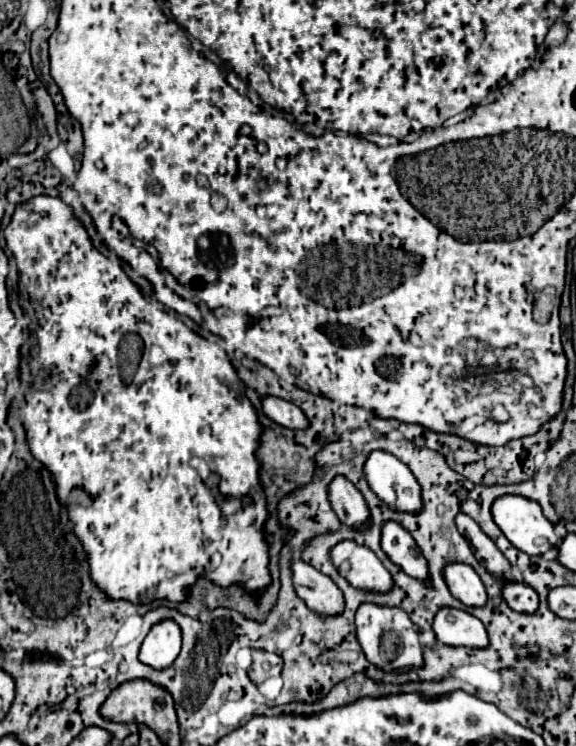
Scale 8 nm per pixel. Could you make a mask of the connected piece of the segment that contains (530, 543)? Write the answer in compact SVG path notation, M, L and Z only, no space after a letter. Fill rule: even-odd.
M523 495L497 497L491 505L491 515L493 515L493 521L497 523L497 527L503 531L503 535L511 541L511 545L527 555L541 555L541 553L549 551L551 547L555 547L555 543L559 541L559 537L553 531L553 523L549 523L549 519L543 515L539 503L533 499L527 499Z

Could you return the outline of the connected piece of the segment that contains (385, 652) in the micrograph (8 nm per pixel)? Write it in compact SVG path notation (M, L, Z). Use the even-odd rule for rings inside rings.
M361 603L355 613L357 639L371 663L385 671L403 671L409 667L421 667L423 647L419 643L417 627L409 615L399 607L387 607L377 603Z

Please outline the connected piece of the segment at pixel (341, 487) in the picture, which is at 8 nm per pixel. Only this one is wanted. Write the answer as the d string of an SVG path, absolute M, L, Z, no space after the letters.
M335 475L329 483L329 501L343 525L361 527L361 523L369 519L369 509L365 507L363 495L343 475Z

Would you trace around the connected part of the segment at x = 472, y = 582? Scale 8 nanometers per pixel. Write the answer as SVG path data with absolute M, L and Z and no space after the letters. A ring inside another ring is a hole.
M449 563L443 567L443 579L455 599L469 607L481 607L487 603L485 585L471 565Z

